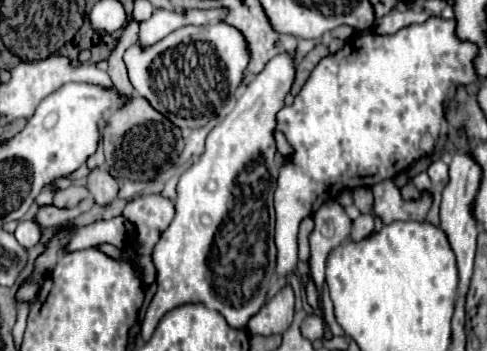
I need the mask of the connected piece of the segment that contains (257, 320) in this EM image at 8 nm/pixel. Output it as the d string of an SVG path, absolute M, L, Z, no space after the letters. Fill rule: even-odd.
M291 284L281 288L261 310L249 320L249 332L251 334L283 334L291 320L293 320L293 308L295 308L295 294Z

